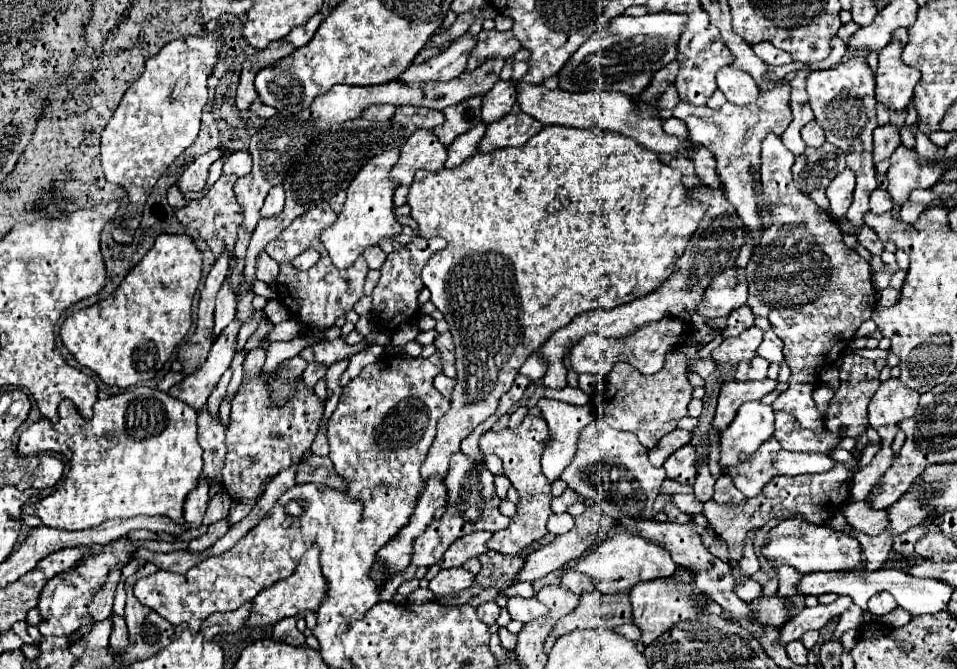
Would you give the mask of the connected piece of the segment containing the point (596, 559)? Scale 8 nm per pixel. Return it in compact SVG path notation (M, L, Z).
M616 533L604 539L602 543L598 543L594 551L590 551L574 565L574 569L588 575L602 593L630 593L630 589L636 583L656 577L668 577L678 569L678 565L672 561L672 557L664 547L648 543L640 535Z

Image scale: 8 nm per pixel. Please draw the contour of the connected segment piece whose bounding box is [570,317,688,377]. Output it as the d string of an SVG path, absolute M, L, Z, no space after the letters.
M664 317L660 321L648 323L646 327L640 327L636 333L632 333L624 339L606 339L606 337L600 337L600 335L586 335L586 337L580 339L580 343L576 343L572 347L570 367L576 373L592 373L592 375L606 377L614 363L626 361L626 363L634 365L640 373L652 375L652 373L662 369L664 353L686 341L686 333L688 333L688 329L682 321L672 319L672 317Z

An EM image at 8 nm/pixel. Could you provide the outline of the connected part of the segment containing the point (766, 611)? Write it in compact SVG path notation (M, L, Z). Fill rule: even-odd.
M778 593L766 597L766 595L760 595L752 601L752 607L754 611L754 619L760 619L760 623L766 623L766 625L774 625L774 627L782 627L788 617L786 617L786 611L782 607L782 597Z

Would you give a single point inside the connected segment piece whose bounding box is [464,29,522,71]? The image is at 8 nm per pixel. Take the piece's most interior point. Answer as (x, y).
(489, 44)

